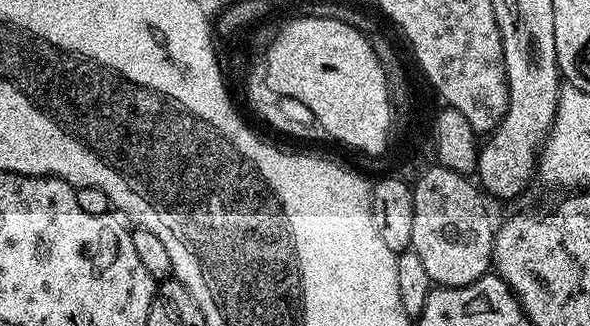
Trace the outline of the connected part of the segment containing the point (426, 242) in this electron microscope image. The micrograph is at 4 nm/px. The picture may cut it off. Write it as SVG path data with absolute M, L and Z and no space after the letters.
M439 165L429 166L411 184L411 188L414 233L410 249L418 253L419 259L424 262L433 284L438 287L461 287L489 274L493 266L492 246L496 233L481 188L469 176L459 175Z

